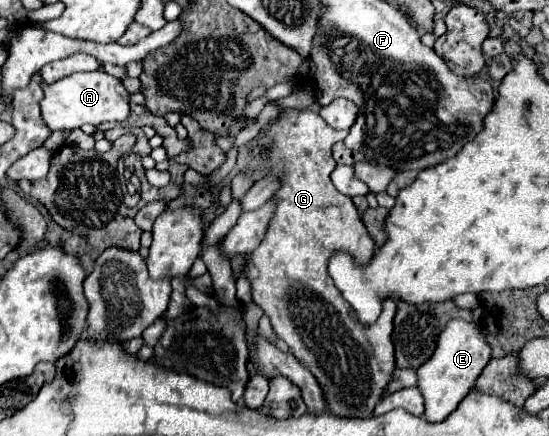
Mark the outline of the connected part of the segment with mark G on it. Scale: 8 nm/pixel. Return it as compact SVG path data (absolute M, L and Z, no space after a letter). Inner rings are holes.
M283 109L281 113L283 117L279 119L279 123L273 125L271 131L259 135L259 141L251 143L251 145L261 143L265 147L271 147L271 153L265 157L263 167L269 169L271 175L281 177L283 187L275 195L279 203L269 223L267 237L249 255L245 277L251 281L253 301L271 319L275 335L289 345L297 361L305 365L321 385L327 411L339 417L361 417L361 419L371 417L373 407L385 397L389 381L393 379L395 371L395 351L391 343L391 333L393 333L393 317L397 305L393 299L385 299L379 319L373 325L361 325L357 321L355 309L341 297L341 293L333 285L333 279L327 273L329 259L335 253L349 253L355 265L361 267L365 267L369 259L373 259L375 255L375 241L369 237L365 225L361 223L357 207L353 205L351 197L339 193L331 181L331 171L337 165L331 155L331 149L335 143L343 141L349 135L349 131L335 131L325 123L325 119L319 113L313 113L309 109L305 111ZM283 157L293 157L291 171L289 171L289 159Z

